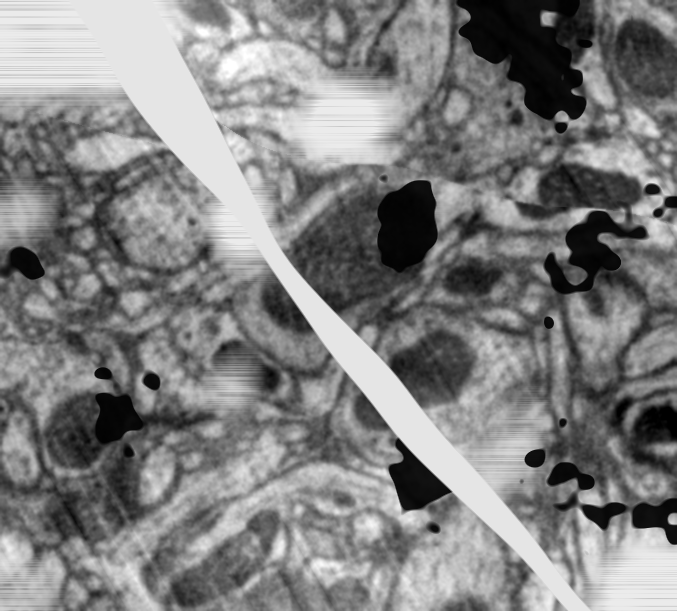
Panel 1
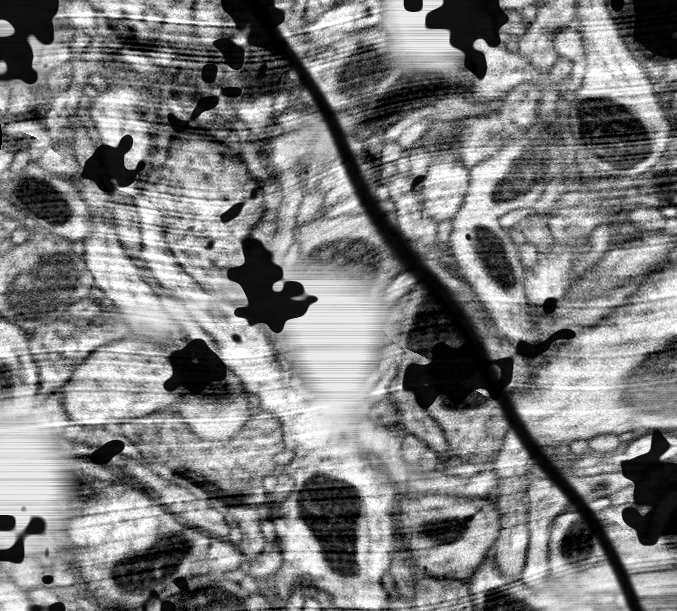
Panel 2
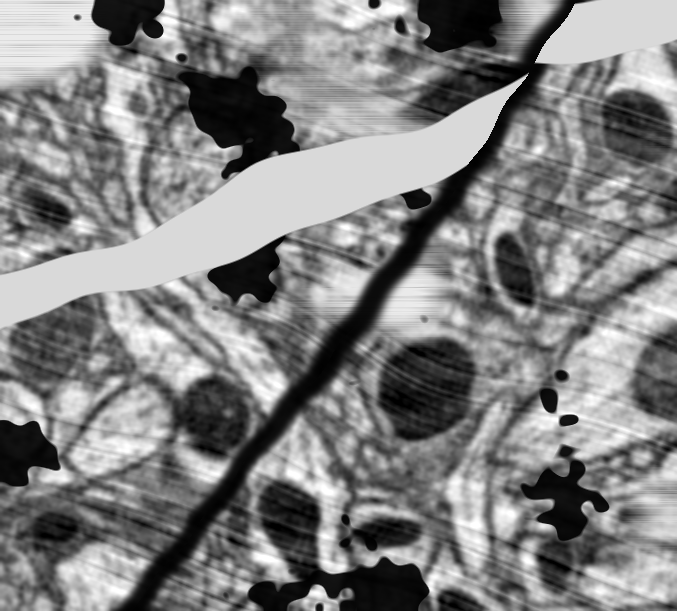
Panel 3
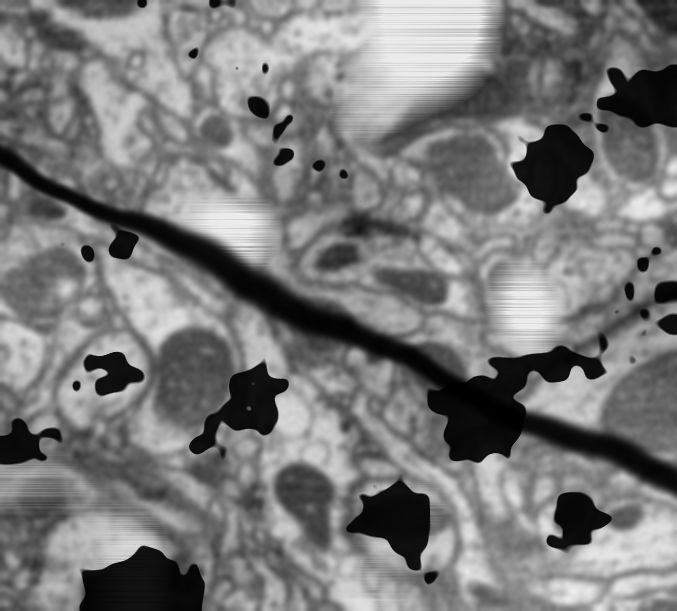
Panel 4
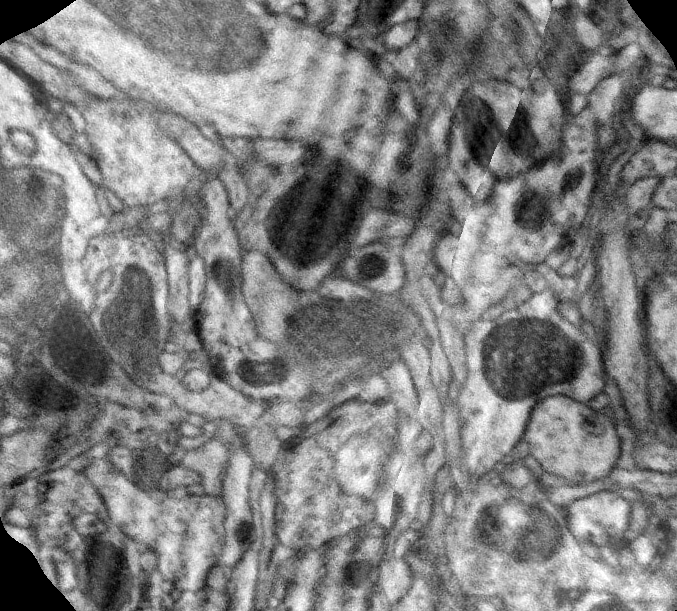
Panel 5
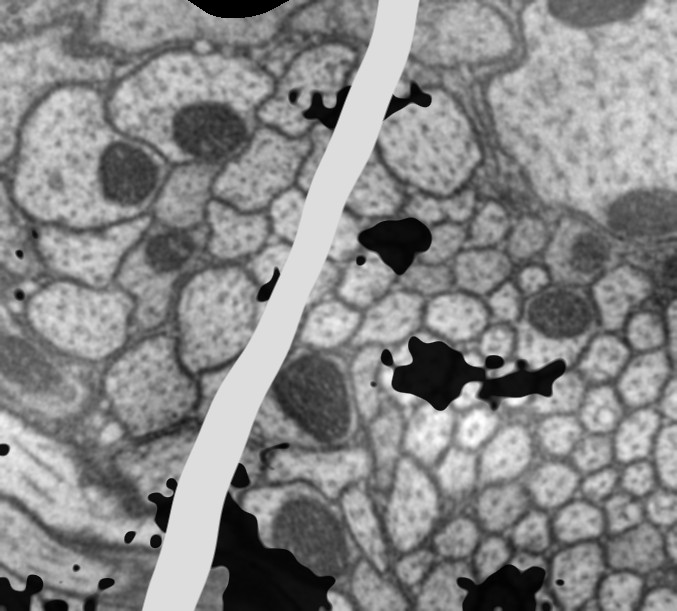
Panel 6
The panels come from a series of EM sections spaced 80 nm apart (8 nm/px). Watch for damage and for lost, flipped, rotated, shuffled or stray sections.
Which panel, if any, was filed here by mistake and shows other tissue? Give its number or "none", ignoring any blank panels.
6

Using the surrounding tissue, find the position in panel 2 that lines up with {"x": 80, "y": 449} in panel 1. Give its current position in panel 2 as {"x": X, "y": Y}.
{"x": 376, "y": 64}

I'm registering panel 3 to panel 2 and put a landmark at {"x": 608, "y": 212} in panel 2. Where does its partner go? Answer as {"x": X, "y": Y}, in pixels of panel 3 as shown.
{"x": 618, "y": 211}

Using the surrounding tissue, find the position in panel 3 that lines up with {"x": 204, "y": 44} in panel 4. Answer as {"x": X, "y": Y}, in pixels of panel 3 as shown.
{"x": 205, "y": 8}

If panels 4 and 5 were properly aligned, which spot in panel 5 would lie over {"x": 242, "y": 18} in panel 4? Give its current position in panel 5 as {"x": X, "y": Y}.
{"x": 155, "y": 570}

